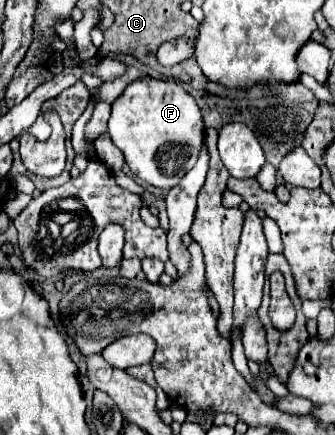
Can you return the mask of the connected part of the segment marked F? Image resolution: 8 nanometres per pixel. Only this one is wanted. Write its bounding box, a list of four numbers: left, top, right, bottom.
[108,76,204,190]

